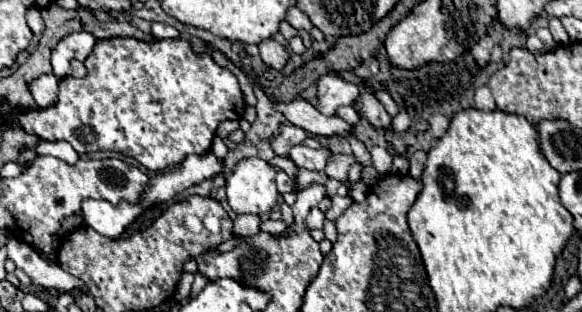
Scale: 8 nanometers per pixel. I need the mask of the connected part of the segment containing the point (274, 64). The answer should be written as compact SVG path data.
M272 38L260 42L258 48L260 48L260 56L262 56L264 64L266 64L268 68L272 68L272 70L278 70L278 72L286 66L286 62L288 62L288 58L290 58L290 52L288 52L282 44L274 42Z

